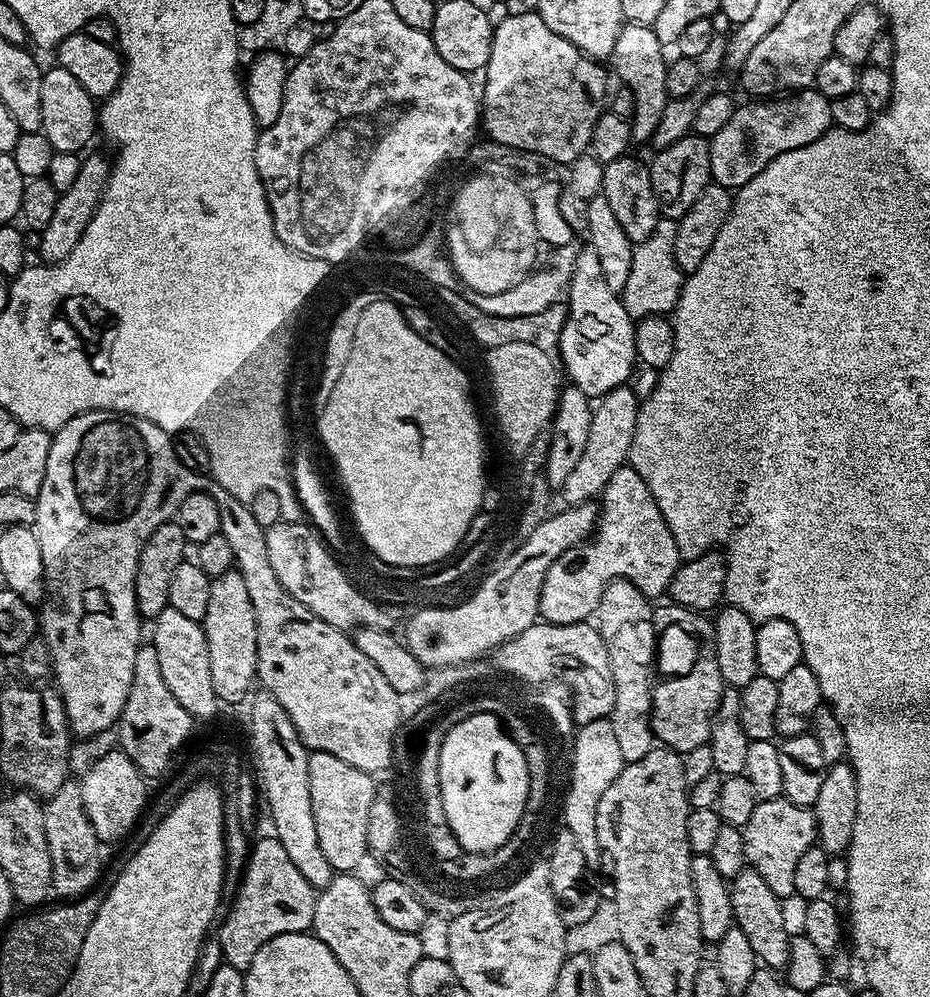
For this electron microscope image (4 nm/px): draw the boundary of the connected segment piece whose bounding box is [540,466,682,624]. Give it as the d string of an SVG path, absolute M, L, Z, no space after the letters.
M630 466L614 470L610 474L610 482L606 482L602 495L598 500L598 523L595 532L583 544L574 546L546 570L546 582L542 582L540 595L540 616L549 624L579 624L587 621L595 613L602 598L602 590L611 580L629 580L642 590L649 598L663 597L667 593L674 574L682 563L678 546L674 542L672 528L666 526L666 518L662 518L662 510L658 510L658 502L654 502L654 494L650 494L648 484Z

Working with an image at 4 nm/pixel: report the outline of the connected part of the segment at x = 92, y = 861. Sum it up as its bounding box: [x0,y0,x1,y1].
[43,779,102,896]

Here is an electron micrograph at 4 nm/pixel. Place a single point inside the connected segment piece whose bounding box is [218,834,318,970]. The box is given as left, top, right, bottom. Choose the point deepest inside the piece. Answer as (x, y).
(273, 899)

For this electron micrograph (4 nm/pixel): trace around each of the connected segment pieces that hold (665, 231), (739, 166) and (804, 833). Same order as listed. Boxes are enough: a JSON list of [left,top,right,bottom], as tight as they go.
[[622,218,682,318],[711,87,833,190],[742,799,817,898]]

